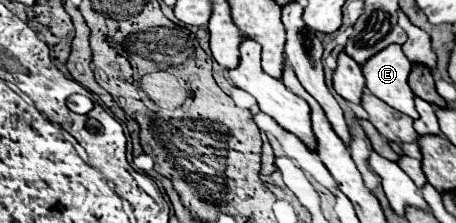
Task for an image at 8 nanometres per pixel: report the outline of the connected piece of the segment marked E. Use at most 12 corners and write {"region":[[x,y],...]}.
{"region":[[398,44],[362,64],[366,88],[416,120],[410,60]]}

